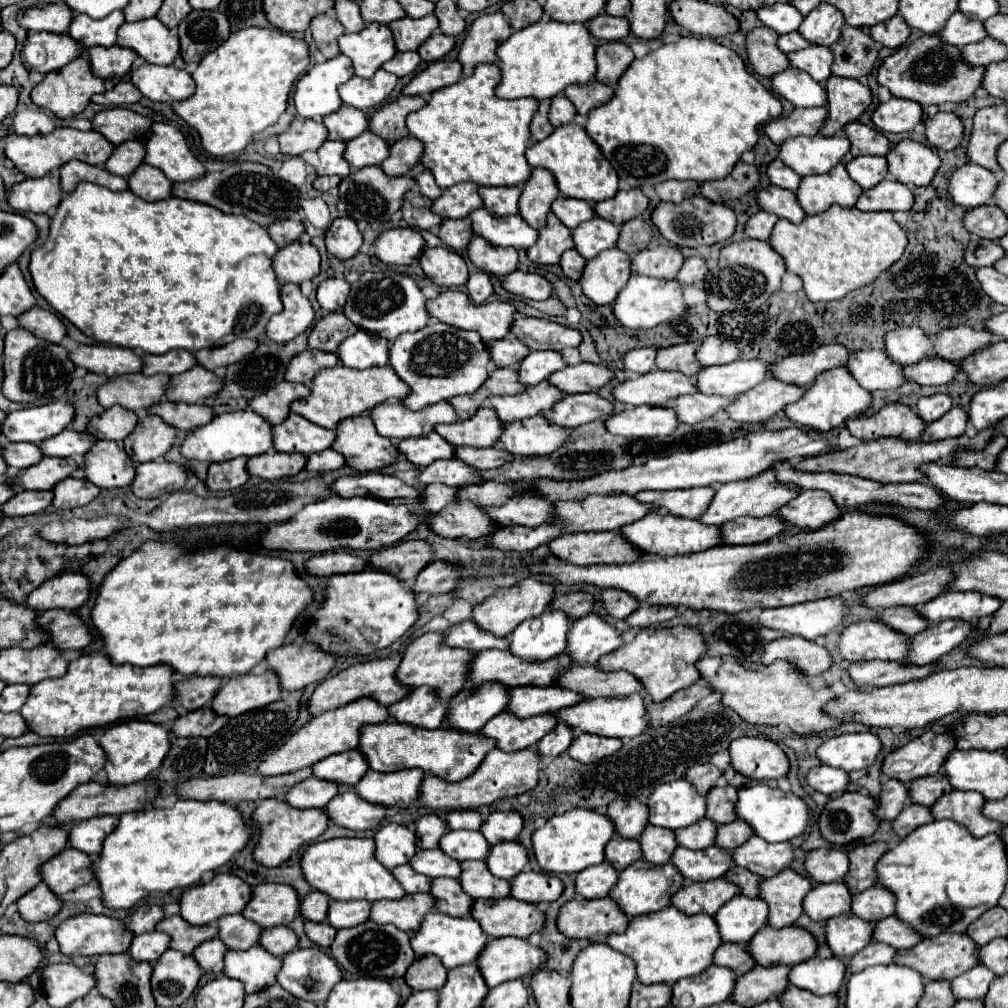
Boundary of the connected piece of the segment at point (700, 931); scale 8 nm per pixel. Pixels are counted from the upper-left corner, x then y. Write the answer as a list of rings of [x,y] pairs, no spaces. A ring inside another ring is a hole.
[[[668,906],[654,914],[636,916],[630,920],[626,932],[610,934],[606,944],[620,954],[626,954],[636,964],[638,982],[642,984],[674,984],[682,978],[696,976],[704,972],[712,964],[714,950],[722,944],[718,936],[718,928],[712,916],[708,914],[694,914],[686,916],[674,906]]]

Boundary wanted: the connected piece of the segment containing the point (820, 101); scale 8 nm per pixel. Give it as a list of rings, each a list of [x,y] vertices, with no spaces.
[[[788,68],[776,74],[772,78],[772,90],[776,96],[786,98],[792,106],[826,106],[828,102],[824,86],[796,68]]]

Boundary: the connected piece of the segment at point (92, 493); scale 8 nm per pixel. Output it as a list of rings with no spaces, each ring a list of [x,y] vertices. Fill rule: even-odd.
[[[66,478],[60,480],[54,488],[52,488],[52,506],[56,508],[78,508],[78,506],[86,506],[88,502],[92,502],[98,496],[100,488],[96,488],[92,482],[88,480],[76,480],[76,478]]]

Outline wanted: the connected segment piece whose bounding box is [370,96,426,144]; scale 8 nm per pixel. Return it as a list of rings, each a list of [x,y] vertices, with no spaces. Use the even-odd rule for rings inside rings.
[[[400,96],[398,100],[382,106],[380,110],[376,110],[372,116],[370,116],[370,132],[376,132],[378,136],[382,136],[382,140],[386,140],[388,144],[394,144],[396,140],[400,138],[406,138],[408,136],[408,130],[406,130],[406,116],[414,110],[420,110],[422,106],[426,104],[426,100],[422,96]]]

